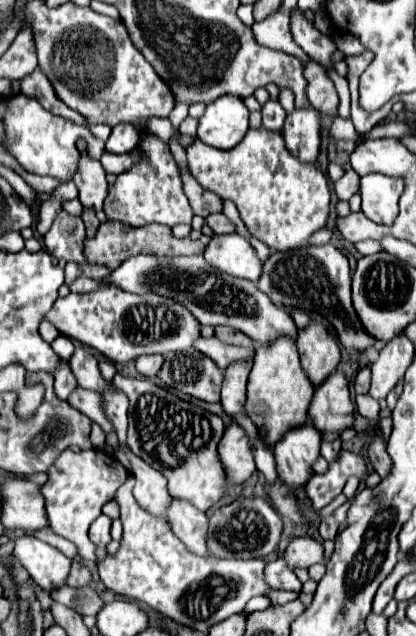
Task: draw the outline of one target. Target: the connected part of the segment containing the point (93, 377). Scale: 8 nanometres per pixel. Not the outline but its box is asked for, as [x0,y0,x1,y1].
[70,348,114,392]

